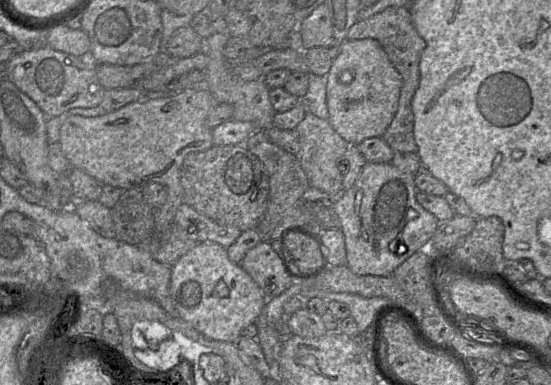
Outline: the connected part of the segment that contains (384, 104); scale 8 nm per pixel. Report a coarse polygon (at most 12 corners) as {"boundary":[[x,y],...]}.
{"boundary":[[345,40],[328,120],[350,145],[382,137],[401,75],[377,40]]}

